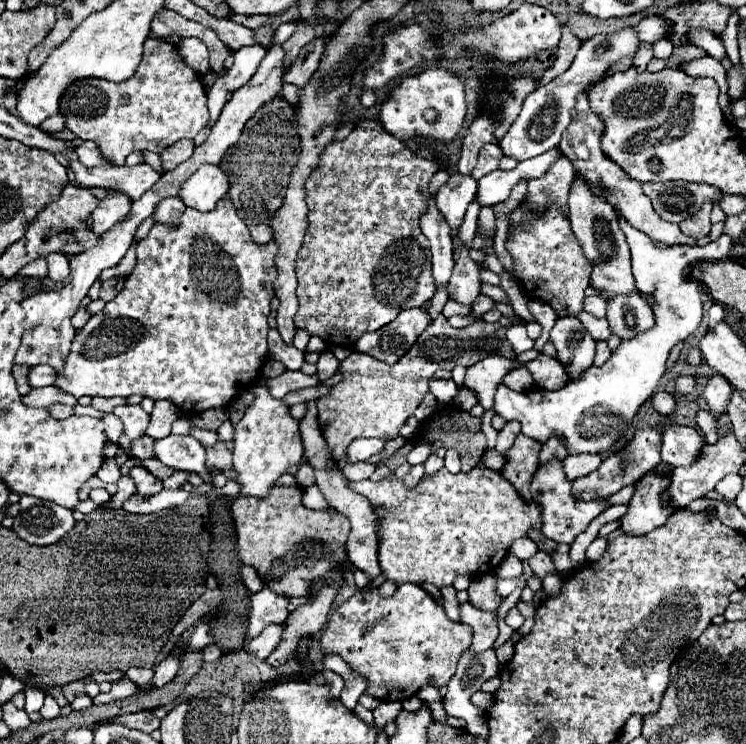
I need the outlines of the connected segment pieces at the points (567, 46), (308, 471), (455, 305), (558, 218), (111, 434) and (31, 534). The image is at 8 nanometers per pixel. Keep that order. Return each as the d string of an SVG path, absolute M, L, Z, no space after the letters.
M564 26L564 28L562 28L562 40L560 40L560 44L558 44L556 58L554 58L552 66L544 72L544 76L540 78L540 82L538 82L538 84L540 84L540 86L544 86L544 84L552 82L554 78L558 78L562 72L566 72L566 70L568 70L568 66L572 64L572 60L574 60L576 52L578 52L578 48L580 48L580 40L570 32L570 28L568 28L568 26Z
M302 464L295 474L298 485L308 487L315 484L313 468L308 464Z
M450 298L450 300L446 302L446 306L444 306L442 314L444 314L446 318L450 318L450 316L454 316L454 314L468 316L468 314L470 314L470 306L466 306L466 304L460 304L460 302L456 302L456 300L452 300L452 298Z
M558 204L546 208L542 216L528 224L514 224L506 238L506 250L514 260L514 276L532 300L542 300L558 312L576 314L582 310L584 290L590 286L592 262L584 258L580 242L570 230L570 222Z
M104 416L104 424L106 424L108 440L110 440L110 442L118 442L118 438L120 438L122 432L124 432L122 422L120 422L116 416Z
M22 496L20 514L14 518L14 532L28 544L48 546L70 532L74 522L76 520L72 518L72 510L60 504L36 496Z

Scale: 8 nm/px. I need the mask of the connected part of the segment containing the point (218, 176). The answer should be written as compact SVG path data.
M202 164L182 184L178 196L188 208L208 212L214 210L214 206L228 194L228 188L230 186L226 182L226 174L220 170L220 166Z

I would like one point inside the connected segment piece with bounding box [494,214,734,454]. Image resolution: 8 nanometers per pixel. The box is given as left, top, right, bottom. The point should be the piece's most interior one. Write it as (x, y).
(591, 414)

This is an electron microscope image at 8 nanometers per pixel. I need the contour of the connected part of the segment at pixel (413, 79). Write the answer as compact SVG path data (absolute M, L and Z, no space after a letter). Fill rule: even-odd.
M430 66L420 74L404 78L400 86L396 86L394 92L380 106L382 128L400 142L416 138L416 140L434 140L448 144L458 136L464 122L464 114L466 114L464 80L458 74L440 66ZM428 108L434 108L438 112L438 118L432 122L424 118L424 112Z

